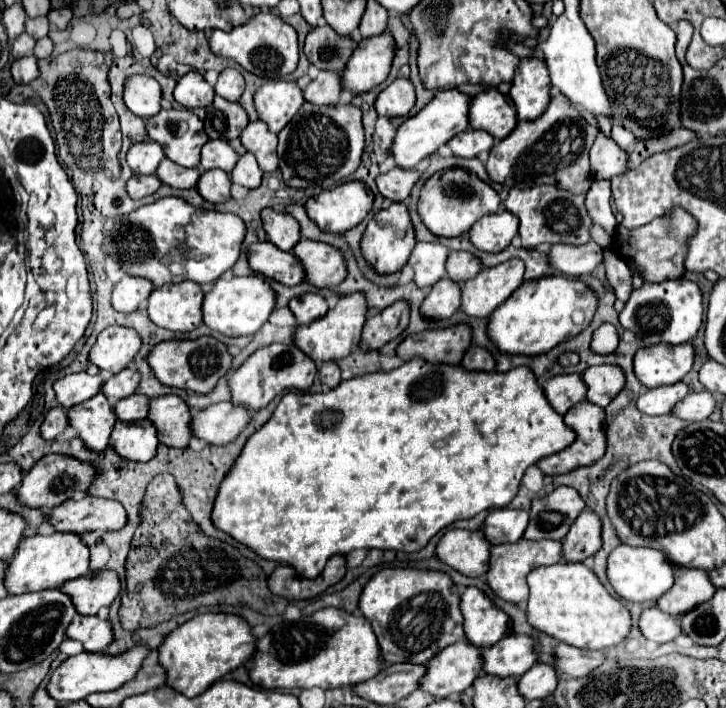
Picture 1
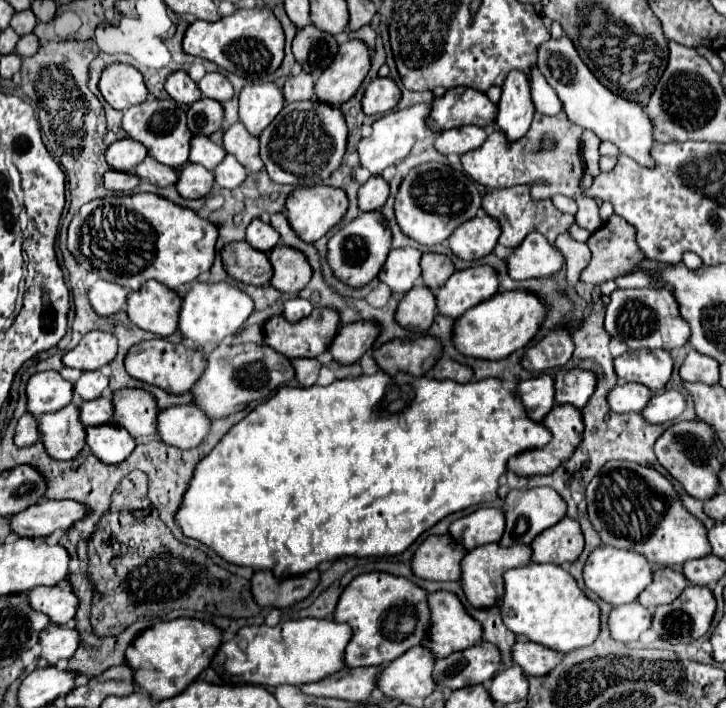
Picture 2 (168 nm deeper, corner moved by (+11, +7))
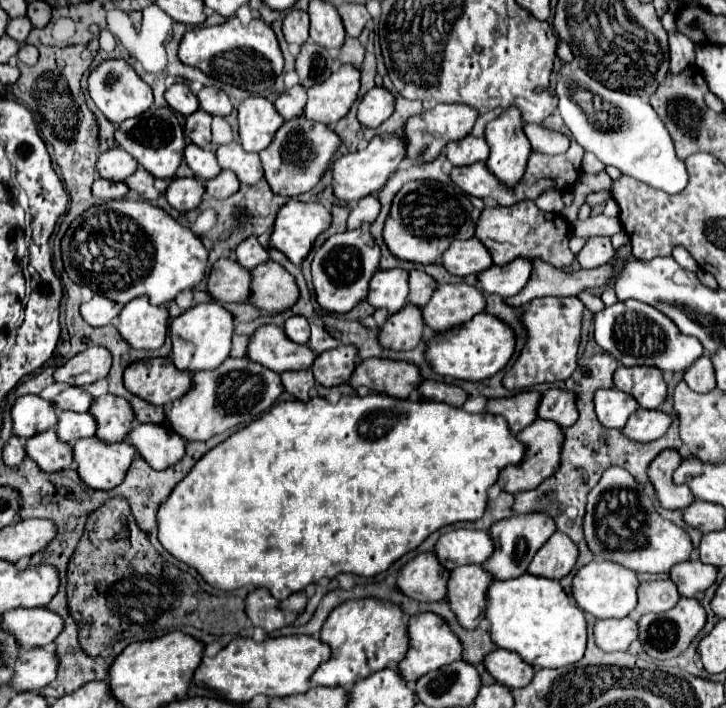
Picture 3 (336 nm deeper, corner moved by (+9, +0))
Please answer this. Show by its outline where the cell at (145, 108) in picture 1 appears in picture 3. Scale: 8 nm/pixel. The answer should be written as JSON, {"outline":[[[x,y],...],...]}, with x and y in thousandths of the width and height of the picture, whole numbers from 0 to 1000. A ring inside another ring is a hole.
{"outline":[[[152,83],[138,89],[121,109],[121,129],[127,143],[135,148],[135,154],[146,162],[149,171],[154,171],[157,177],[179,168],[179,165],[190,165],[196,162],[212,143],[209,137],[209,126],[187,106],[187,100],[168,83]]]}

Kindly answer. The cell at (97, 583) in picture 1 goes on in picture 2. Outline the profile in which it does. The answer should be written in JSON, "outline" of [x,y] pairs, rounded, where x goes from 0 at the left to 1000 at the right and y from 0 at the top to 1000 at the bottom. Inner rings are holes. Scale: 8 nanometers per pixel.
{"outline":[[[91,825],[88,831],[83,831],[83,828],[47,831],[44,836],[39,836],[39,853],[44,862],[63,867],[72,881],[88,884],[102,873],[107,845],[99,836],[99,828]]]}

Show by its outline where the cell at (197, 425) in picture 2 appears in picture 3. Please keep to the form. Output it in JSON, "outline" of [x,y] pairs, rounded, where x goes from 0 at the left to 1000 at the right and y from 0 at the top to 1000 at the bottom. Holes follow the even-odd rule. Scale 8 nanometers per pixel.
{"outline":[[[196,597],[187,600],[176,617],[193,643],[207,654],[209,662],[231,662],[256,643],[256,620],[251,614],[240,614],[234,603],[215,600],[215,597]]]}

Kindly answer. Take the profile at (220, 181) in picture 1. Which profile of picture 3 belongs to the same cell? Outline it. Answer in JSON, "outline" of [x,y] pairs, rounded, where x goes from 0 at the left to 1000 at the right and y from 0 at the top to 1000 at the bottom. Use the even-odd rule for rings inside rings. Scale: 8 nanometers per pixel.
{"outline":[[[240,250],[226,275],[242,298],[264,298],[275,290],[281,270],[281,261],[267,250]]]}

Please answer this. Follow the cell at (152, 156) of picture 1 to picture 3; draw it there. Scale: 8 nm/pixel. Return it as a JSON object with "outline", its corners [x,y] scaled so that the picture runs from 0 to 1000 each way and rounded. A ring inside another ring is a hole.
{"outline":[[[165,208],[140,216],[135,225],[138,247],[152,256],[174,256],[174,250],[179,250],[187,242],[187,236],[190,236],[187,225],[179,216],[168,213]]]}

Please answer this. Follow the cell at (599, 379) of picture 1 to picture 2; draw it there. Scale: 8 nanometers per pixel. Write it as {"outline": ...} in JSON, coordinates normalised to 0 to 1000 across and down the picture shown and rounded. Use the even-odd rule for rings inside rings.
{"outline":[[[771,520],[763,531],[763,568],[766,571],[788,571],[791,576],[802,579],[810,568],[810,559],[815,559],[818,537],[815,525],[804,523],[777,523]]]}

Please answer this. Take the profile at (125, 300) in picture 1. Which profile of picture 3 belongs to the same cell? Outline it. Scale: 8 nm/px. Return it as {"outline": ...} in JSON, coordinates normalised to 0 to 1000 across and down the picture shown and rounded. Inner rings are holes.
{"outline":[[[129,417],[127,425],[113,428],[110,442],[121,459],[143,462],[149,456],[157,456],[157,451],[165,445],[165,436],[168,436],[168,431],[157,428],[154,422],[146,422],[140,417]]]}

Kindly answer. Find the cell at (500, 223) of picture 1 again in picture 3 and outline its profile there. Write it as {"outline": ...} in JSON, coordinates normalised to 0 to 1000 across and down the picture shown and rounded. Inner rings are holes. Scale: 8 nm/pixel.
{"outline":[[[656,335],[642,340],[625,340],[609,360],[609,374],[625,388],[645,388],[661,386],[678,374],[675,357]]]}

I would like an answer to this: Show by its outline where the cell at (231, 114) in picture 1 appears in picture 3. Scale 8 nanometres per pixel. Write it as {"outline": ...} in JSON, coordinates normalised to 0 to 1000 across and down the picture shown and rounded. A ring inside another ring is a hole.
{"outline":[[[270,157],[256,168],[256,191],[264,202],[275,205],[275,208],[289,208],[289,174],[292,174],[292,162],[284,157]]]}

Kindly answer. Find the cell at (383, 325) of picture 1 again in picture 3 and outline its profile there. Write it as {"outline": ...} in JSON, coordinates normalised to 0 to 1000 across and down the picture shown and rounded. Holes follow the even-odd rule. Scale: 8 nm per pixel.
{"outline":[[[466,487],[455,496],[446,496],[435,504],[430,524],[438,541],[446,547],[460,547],[477,541],[493,513],[493,493],[490,487]]]}

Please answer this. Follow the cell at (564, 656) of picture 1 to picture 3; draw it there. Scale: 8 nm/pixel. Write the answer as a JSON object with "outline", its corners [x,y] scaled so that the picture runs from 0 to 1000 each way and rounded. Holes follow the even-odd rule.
{"outline":[[[683,917],[675,925],[669,925],[667,942],[678,951],[678,956],[686,965],[705,973],[725,970],[738,951],[736,942],[730,942],[727,936],[719,936],[719,931],[708,925],[708,919],[691,919],[691,917]]]}

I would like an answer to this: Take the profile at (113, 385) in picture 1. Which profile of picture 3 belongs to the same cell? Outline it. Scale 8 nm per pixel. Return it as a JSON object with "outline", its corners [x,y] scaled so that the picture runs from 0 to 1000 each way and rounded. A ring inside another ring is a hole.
{"outline":[[[94,547],[91,552],[85,552],[83,558],[74,561],[74,575],[80,581],[121,581],[124,569],[129,566],[129,561],[116,552],[116,547]]]}

